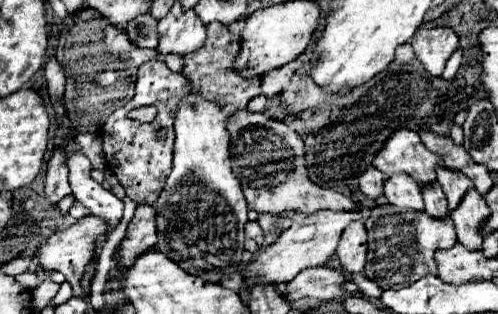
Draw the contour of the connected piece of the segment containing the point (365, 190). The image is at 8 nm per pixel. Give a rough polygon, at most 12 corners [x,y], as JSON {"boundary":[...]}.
{"boundary":[[375,167],[359,177],[365,197],[377,201],[383,195],[383,175]]}

